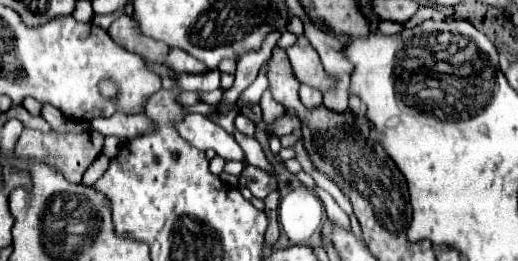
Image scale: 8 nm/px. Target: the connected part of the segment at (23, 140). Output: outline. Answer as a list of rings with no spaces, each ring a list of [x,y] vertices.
[[[25,129],[17,141],[17,149],[21,153],[31,153],[31,157],[47,161],[49,165],[55,165],[59,171],[63,171],[63,175],[67,179],[71,179],[73,183],[79,183],[85,169],[91,165],[91,161],[101,153],[103,149],[103,135],[99,133],[65,133],[59,135],[55,131],[51,133],[41,133],[41,131],[33,131],[33,129]]]

